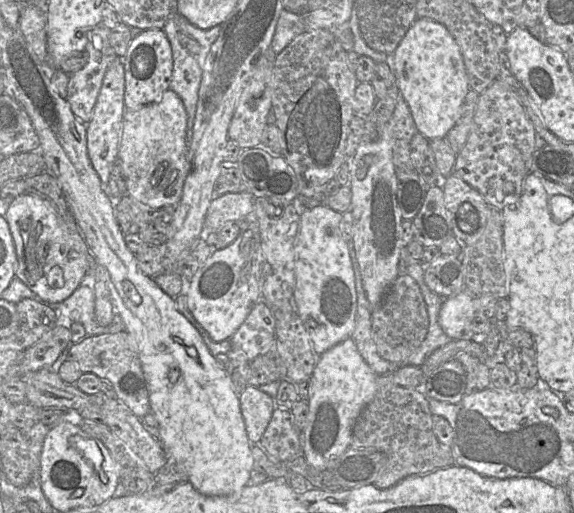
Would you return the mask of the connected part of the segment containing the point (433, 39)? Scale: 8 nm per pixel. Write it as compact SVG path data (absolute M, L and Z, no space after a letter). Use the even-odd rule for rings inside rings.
M418 17L393 53L391 64L418 132L430 140L446 137L460 118L470 91L461 49L447 27L433 19Z

